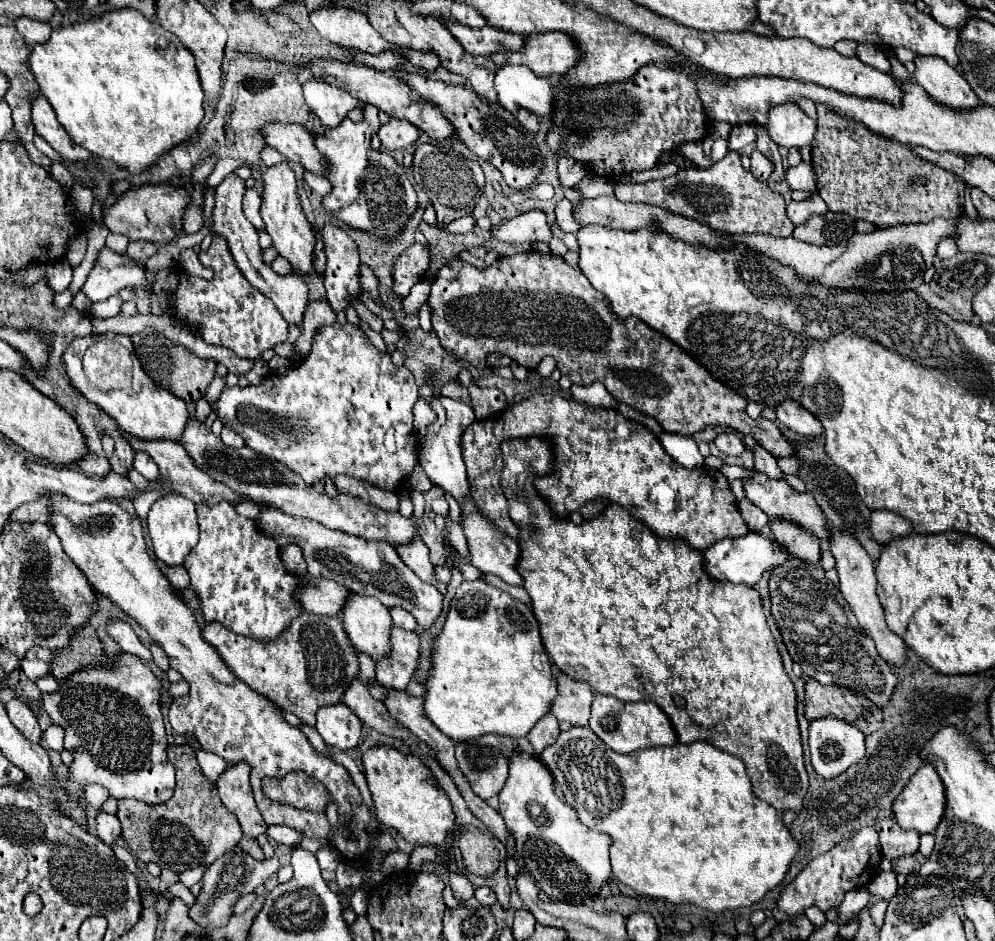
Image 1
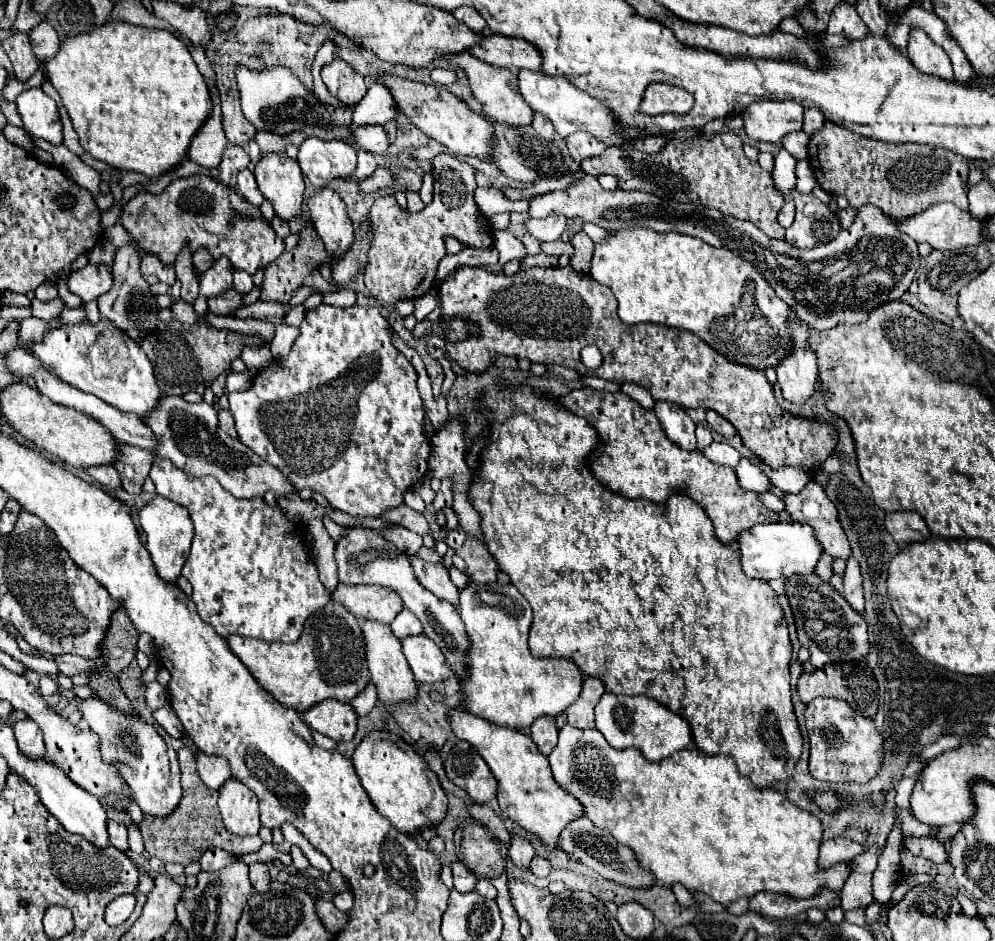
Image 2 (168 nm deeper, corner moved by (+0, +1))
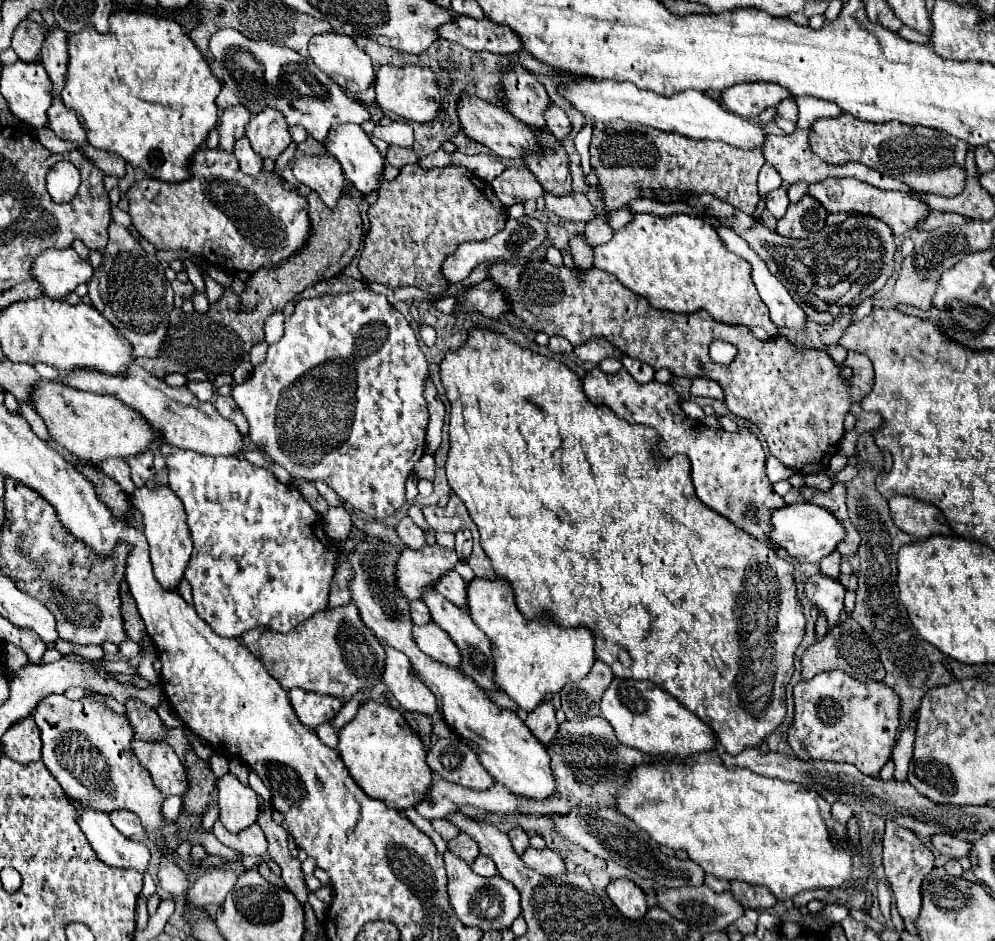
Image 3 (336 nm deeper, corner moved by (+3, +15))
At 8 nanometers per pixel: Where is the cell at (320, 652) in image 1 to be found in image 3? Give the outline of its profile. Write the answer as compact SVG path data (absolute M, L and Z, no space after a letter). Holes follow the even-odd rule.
M355 603L315 613L289 633L277 633L267 627L255 627L241 635L245 647L253 651L265 669L285 687L301 687L305 691L317 691L339 699L353 697L359 689L369 691L381 681L381 667L385 651L371 629L361 621Z

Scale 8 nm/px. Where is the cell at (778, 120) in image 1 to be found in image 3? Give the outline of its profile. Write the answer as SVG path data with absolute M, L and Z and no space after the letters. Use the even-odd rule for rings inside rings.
M749 83L749 85L735 85L733 89L725 89L721 93L723 103L729 111L743 119L753 119L769 107L777 107L783 99L791 99L793 95L781 85L773 83Z

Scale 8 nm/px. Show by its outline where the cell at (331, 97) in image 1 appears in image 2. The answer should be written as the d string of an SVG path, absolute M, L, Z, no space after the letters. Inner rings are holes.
M334 59L332 63L324 65L322 79L324 79L330 95L334 95L338 101L342 101L344 105L350 105L350 107L360 103L360 99L366 95L366 89L368 89L364 75L356 73L342 59Z

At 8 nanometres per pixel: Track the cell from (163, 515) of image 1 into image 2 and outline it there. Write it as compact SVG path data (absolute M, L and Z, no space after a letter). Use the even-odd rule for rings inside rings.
M154 495L150 503L146 503L140 511L138 511L138 519L140 519L140 525L146 533L146 549L154 561L154 567L158 571L158 575L166 581L166 583L174 583L178 577L180 577L180 571L182 571L182 565L188 557L188 551L190 551L190 543L192 543L192 537L194 537L194 531L192 531L192 521L190 521L190 515L188 515L188 509L186 507L180 507L178 503L170 501L170 499L164 499L162 495Z

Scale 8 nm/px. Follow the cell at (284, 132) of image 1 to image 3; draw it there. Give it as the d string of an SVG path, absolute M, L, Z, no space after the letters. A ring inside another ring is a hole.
M339 125L329 129L323 147L341 163L345 177L361 193L371 193L379 187L377 177L385 163L369 135L359 125Z

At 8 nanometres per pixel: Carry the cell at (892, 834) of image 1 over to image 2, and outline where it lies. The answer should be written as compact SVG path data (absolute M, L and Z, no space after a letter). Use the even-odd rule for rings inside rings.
M908 837L908 839L904 839L904 845L906 845L906 849L910 851L910 853L914 853L914 855L922 855L924 859L930 859L930 861L934 861L934 863L938 863L938 865L942 865L942 863L948 863L948 853L946 853L946 845L944 843L940 843L940 841L936 841L936 839L930 839L930 837Z

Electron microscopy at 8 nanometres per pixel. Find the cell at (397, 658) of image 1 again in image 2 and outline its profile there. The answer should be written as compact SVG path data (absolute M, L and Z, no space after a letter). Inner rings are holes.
M426 635L406 637L402 641L402 649L408 659L408 665L412 667L416 681L436 683L436 681L444 681L450 675L454 675L454 671L446 665L446 659L440 647Z

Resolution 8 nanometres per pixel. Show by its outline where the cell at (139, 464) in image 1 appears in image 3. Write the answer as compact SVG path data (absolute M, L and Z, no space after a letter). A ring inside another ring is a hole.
M161 445L161 455L169 469L169 487L187 511L193 539L193 553L185 569L185 577L193 587L193 607L217 635L237 639L261 625L287 633L327 607L337 547L297 487L279 483L273 473L251 465L243 457L207 457L169 445Z

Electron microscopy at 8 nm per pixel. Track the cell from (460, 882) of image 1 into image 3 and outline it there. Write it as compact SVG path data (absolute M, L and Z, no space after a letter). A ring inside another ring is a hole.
M459 833L455 839L451 839L451 841L447 843L447 849L449 849L455 857L463 859L467 865L471 865L471 863L477 859L477 855L479 855L477 843L475 843L469 835L465 835L465 833Z

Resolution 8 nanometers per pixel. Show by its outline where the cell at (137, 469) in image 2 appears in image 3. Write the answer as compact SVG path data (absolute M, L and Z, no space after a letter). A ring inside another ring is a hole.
M151 451L141 453L137 457L127 457L125 461L131 467L131 479L137 487L143 487L153 479L155 469L153 469L153 453Z

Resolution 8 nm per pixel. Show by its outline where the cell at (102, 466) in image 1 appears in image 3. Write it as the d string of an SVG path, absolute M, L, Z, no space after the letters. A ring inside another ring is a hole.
M109 457L109 459L101 461L97 467L99 467L107 477L111 477L113 481L117 481L117 483L119 483L119 487L121 487L127 495L129 495L129 493L133 493L135 483L133 483L133 481L131 481L131 477L129 477L129 465L125 463L125 459Z

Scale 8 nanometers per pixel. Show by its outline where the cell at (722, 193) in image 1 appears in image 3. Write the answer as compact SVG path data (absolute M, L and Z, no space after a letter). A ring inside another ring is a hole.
M613 121L613 125L593 125L591 163L599 175L605 197L605 209L591 219L583 231L591 247L595 247L613 237L609 215L621 209L629 199L635 199L643 187L653 189L659 197L665 197L665 201L677 199L679 193L711 193L747 215L753 215L759 203L757 175L765 159L761 149L745 151L725 145L723 141L689 139L647 125Z

